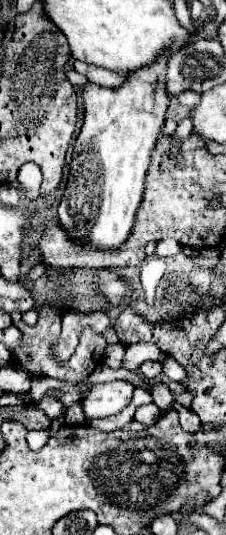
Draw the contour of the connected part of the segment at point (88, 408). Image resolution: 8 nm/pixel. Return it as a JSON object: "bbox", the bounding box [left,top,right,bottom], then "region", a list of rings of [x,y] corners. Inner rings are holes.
{"bbox":[83,381,135,419],"region":[[[109,381],[95,385],[89,397],[83,401],[83,413],[87,419],[107,417],[123,411],[133,397],[135,385],[129,381]]]}

